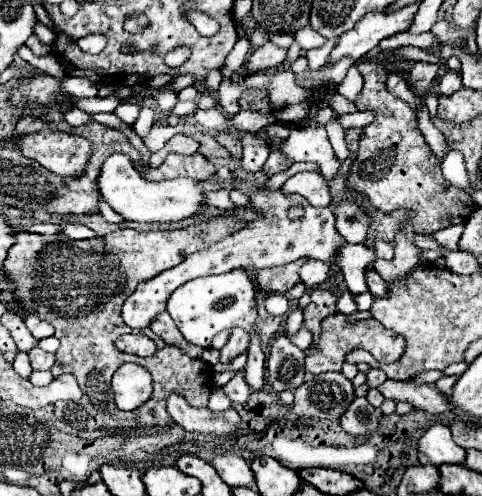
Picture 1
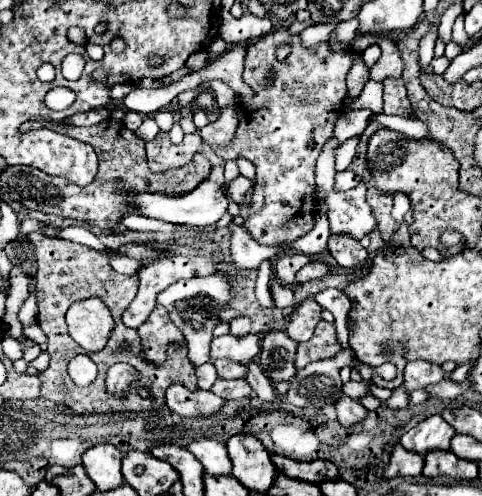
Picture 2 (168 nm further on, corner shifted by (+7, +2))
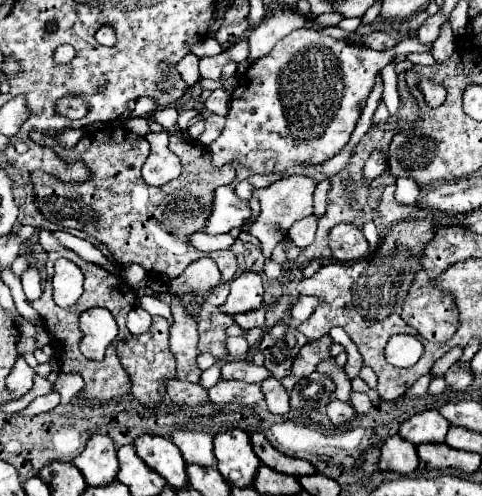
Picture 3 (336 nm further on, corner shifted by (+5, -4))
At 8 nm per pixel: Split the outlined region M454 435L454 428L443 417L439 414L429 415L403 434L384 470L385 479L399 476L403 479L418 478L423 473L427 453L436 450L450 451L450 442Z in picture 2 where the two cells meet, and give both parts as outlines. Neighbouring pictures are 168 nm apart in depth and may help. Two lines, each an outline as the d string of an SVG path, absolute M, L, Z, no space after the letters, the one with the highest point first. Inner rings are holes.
M431 414L403 434L400 445L408 452L416 452L425 457L428 452L436 450L450 451L450 442L454 435L454 428L443 417Z
M397 443L393 450L389 465L384 470L385 479L392 478L418 478L423 473L425 459L416 452L408 452L404 446Z

